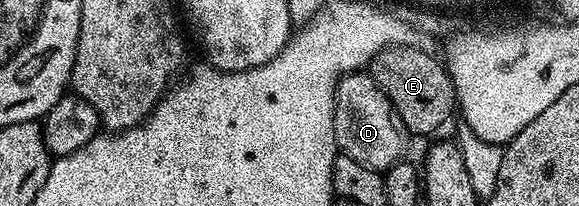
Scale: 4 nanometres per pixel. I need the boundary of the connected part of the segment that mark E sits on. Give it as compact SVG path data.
M388 47L372 58L370 73L394 105L404 128L413 136L432 135L457 110L456 90L448 68L420 47Z

